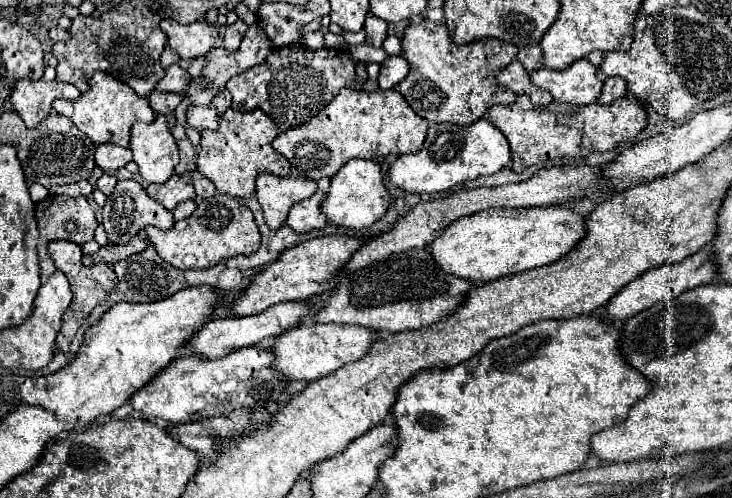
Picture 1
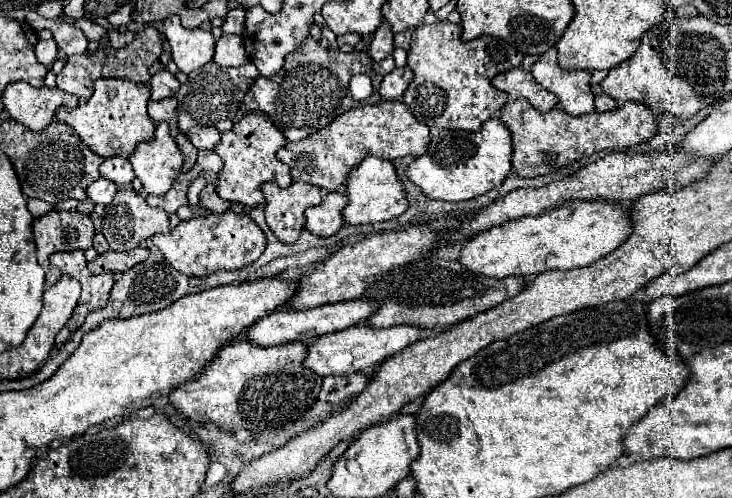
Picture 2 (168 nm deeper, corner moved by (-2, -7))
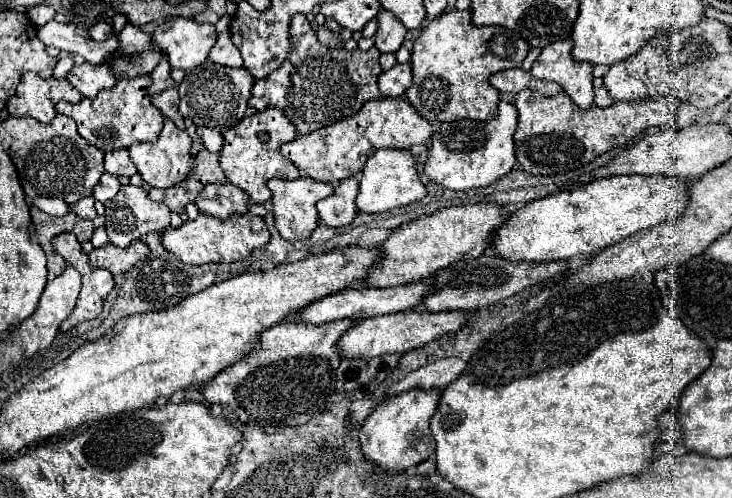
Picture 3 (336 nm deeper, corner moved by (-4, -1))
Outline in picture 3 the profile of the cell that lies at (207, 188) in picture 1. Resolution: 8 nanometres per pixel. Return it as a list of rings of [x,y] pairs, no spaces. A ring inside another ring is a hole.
[[[228,182],[224,186],[204,186],[194,204],[202,214],[226,220],[232,214],[246,214],[250,200],[244,190]]]

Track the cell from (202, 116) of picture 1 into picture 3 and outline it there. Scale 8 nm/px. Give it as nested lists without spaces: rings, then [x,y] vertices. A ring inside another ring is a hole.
[[[198,128],[198,136],[204,142],[204,148],[208,152],[220,152],[222,150],[222,134],[216,128]]]

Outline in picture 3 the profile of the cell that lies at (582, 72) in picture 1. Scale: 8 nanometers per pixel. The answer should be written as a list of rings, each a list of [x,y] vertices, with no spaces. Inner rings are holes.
[[[558,40],[546,46],[530,72],[540,80],[558,82],[578,108],[592,106],[592,64],[572,58],[572,40]]]

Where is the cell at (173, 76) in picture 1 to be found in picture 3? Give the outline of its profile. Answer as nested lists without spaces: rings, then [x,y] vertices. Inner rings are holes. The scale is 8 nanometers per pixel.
[[[162,58],[160,64],[154,68],[154,72],[150,74],[152,78],[152,86],[148,88],[148,94],[158,94],[166,88],[172,88],[174,86],[174,80],[170,78],[170,64],[168,64],[168,58]]]

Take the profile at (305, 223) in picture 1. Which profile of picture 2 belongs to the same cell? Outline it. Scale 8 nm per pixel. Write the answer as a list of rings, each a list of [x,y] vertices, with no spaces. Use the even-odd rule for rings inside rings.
[[[330,192],[330,194],[324,194],[322,202],[318,206],[310,206],[306,212],[304,212],[304,218],[306,218],[306,230],[316,234],[316,236],[332,236],[340,230],[340,226],[344,224],[342,222],[342,208],[346,206],[346,192]]]

